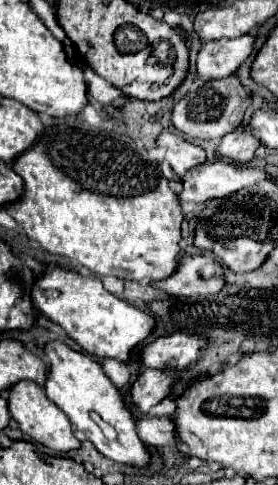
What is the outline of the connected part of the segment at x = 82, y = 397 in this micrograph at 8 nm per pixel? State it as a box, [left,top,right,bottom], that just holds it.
[45,342,151,468]

